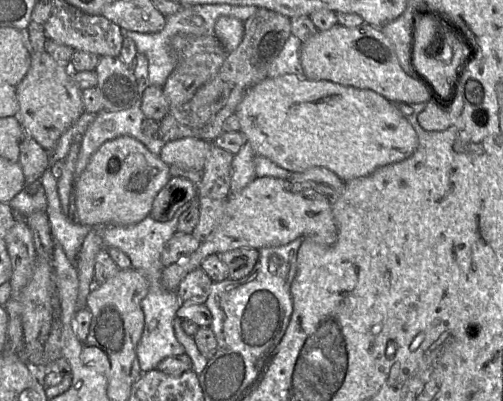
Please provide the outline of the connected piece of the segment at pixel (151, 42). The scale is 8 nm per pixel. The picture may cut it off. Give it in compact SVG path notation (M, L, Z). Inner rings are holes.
M170 18L165 22L164 28L156 33L140 33L136 31L123 30L125 36L131 38L135 42L137 53L145 55L148 59L149 85L163 88L168 76L174 70L176 60L170 49L170 41L175 35L184 33L200 36L200 34L197 34L197 26L183 26L176 23L176 20L177 19Z

